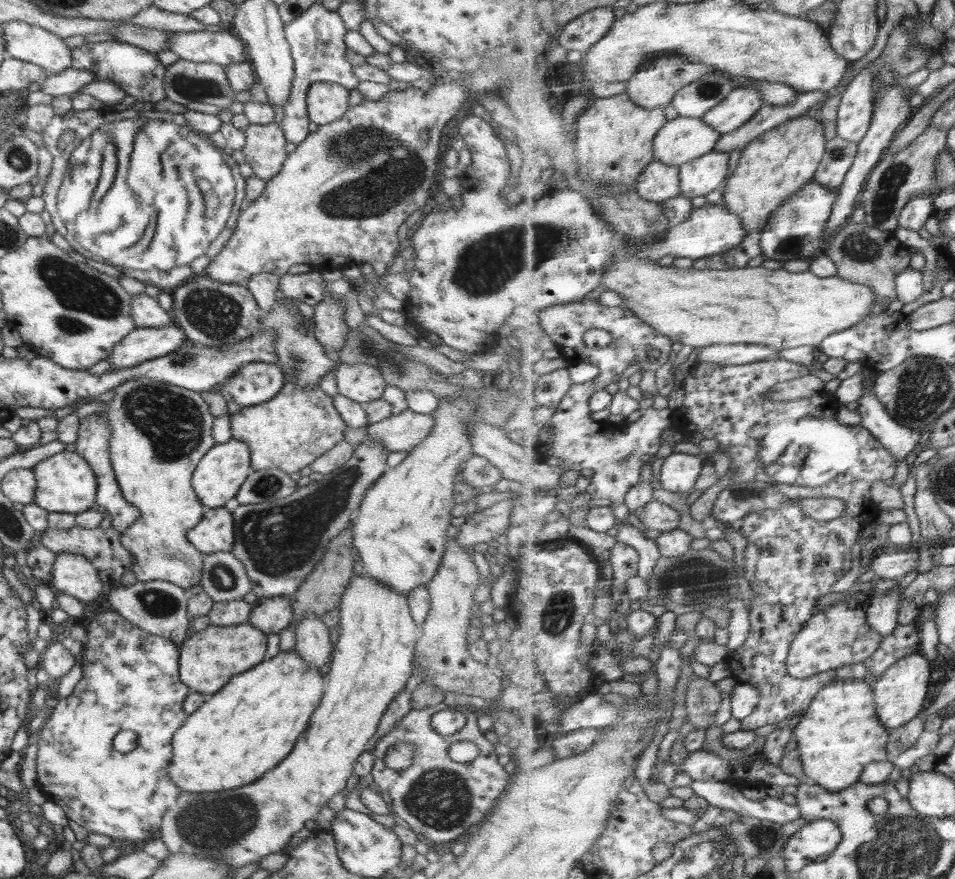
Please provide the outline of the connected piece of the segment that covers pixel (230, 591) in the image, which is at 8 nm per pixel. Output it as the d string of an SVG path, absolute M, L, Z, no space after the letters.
M233 552L203 555L200 583L213 602L248 599L251 596L249 576Z

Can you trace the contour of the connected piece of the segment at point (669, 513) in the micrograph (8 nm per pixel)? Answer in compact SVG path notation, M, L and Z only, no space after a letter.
M658 500L650 502L635 513L646 530L657 530L661 534L680 529L680 522L682 522L682 513L672 508L670 504Z

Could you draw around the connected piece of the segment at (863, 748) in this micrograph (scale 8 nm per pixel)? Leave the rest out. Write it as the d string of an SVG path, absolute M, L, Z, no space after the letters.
M861 679L840 680L826 686L795 727L795 734L797 741L794 747L799 750L805 774L831 791L849 789L861 781L868 765L873 762L891 760L887 749L891 730L887 729L881 721L875 686Z

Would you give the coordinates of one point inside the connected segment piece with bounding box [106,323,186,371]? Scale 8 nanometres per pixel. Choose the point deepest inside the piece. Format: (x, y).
(142, 344)

